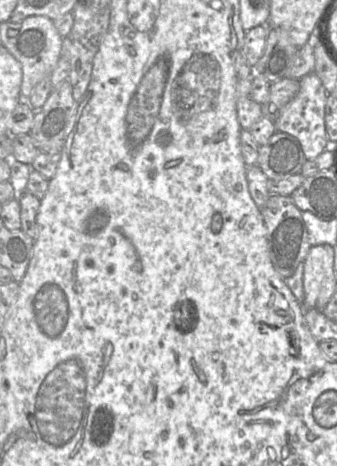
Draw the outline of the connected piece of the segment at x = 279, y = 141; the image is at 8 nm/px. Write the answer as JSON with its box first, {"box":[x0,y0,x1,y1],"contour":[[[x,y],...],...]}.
{"box":[258,131,306,180],"contour":[[[276,131],[268,142],[259,145],[258,166],[269,180],[282,180],[301,173],[306,161],[299,141]]]}

